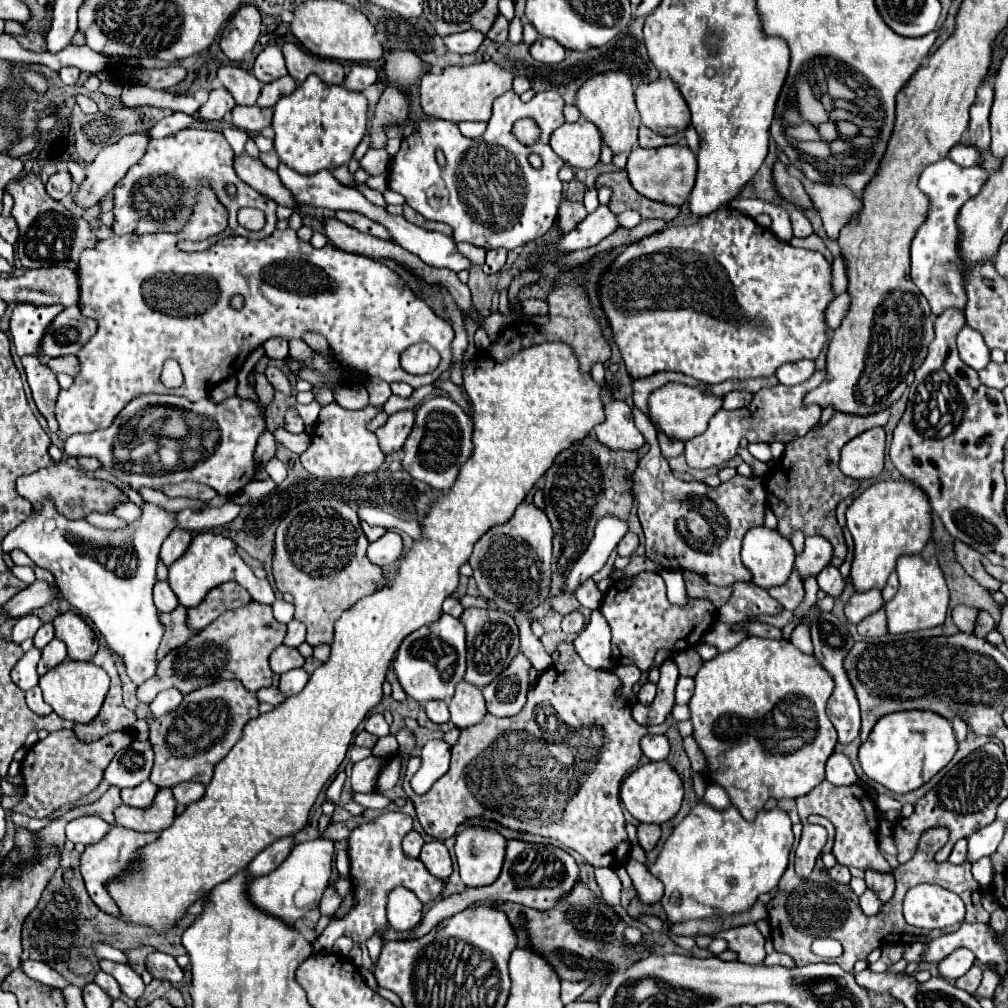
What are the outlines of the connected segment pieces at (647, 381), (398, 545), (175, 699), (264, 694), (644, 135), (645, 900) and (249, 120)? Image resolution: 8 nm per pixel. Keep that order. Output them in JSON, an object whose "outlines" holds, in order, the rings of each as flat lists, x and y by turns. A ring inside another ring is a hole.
{"outlines":[[[657,372,653,376,647,376,647,378,639,378,633,382,633,402,635,406,645,414,649,416,647,412,647,398,653,390,661,388,663,384,667,382,681,383,688,386,698,386,699,382,690,376,683,376,683,374,677,374,677,372]],[[393,530,383,534,379,540,369,544,367,548,367,558,377,566,387,566,397,562,401,554,403,554,403,542,401,542,401,536]],[[171,688,171,690,165,690,165,692,157,694,157,698,149,704,149,708,151,708,153,716,163,716,165,712,175,710,181,704,181,700,183,700,183,694,175,688]],[[275,686,257,692,257,698,259,698,261,702,269,702,269,704,273,704,273,706,279,706,279,704,285,700,285,696,281,694,281,690,275,688]],[[645,126,639,128,639,146,641,148,657,148,657,146,667,146,667,144,677,144,683,138,683,132,677,132,673,136,661,136]],[[627,858,625,870,627,870,627,874,629,874,631,880,633,880,633,888,635,888,637,896,639,896,639,902,641,902,641,904,651,906,651,904,655,904,655,902,661,900,663,884,661,884,643,864,639,864,639,862,633,860,633,858]],[[235,106,231,112,231,124,249,134,257,134,263,128,267,128,271,124,271,118,273,118,273,108]]]}

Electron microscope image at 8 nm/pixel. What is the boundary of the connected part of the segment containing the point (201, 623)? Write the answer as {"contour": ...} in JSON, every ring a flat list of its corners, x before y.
{"contour":[[225,582,217,588,213,588,197,608,187,610,187,626,191,630,199,632,205,626,209,626,217,616,221,616,223,612,245,606,249,602,251,602,251,596,243,586,239,586,235,582]]}

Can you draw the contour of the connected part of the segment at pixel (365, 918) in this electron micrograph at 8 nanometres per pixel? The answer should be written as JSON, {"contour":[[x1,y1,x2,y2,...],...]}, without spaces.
{"contour":[[385,812,375,822,363,824,351,832,349,846,347,846,349,860,351,860,349,880,353,884,357,904,345,918,333,918,331,920,331,924,323,930,323,934,313,942,313,954,331,952,331,946,339,936,351,936,355,942,365,944,375,930,383,932,387,926,387,918,385,918,387,896,397,886,409,888,413,894,419,896,419,900,424,905,433,902,441,894,441,890,443,890,441,878,433,878,425,870,421,860,407,858,401,850,401,840,411,828,413,828,413,820,407,814]]}

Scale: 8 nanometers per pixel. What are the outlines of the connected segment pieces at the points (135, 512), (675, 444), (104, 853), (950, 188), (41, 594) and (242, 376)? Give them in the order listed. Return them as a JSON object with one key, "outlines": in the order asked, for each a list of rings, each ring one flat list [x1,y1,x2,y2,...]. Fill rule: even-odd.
{"outlines":[[[125,504,125,506,117,508,113,514,115,514,117,518,125,520,125,522,133,522,133,520,135,520,135,518,141,514,141,510,139,510,135,504]],[[657,430,657,440,659,440,661,454,663,454,665,458,675,458,675,456,683,454,683,442,681,442,681,440,673,440,673,438,665,436,661,430]],[[113,826,107,836,91,846,85,848,85,852,81,854,81,860,79,860,79,870,83,874,83,880,85,880,85,886,87,886,87,892,91,896,91,900,107,914,115,916,115,918,121,918,121,912,117,910,117,904,113,904,113,898,109,898,109,892,107,892,107,884,115,878,119,878,123,874,123,870,127,870,135,860,137,860,137,854,143,846,155,842,159,838,157,832,137,832,137,830,127,830,127,828,121,828,121,826]],[[943,158,931,166,927,166,919,178,919,188,929,196,931,208,925,224,917,230,911,244,911,280,927,298,933,316,949,308,965,310,967,294,963,282,963,262,957,250,957,240,961,240,961,232,957,226,957,214,961,206,981,190,981,184,989,178,983,166,961,168,951,158]],[[35,580,29,588,21,590,13,600,9,600,1,608,1,614,9,616,9,618,19,618,19,616,35,612,37,608,41,608,41,606,53,602,53,600,55,600,55,590,49,588,41,580]],[[261,345,245,360,245,364,241,366,241,370,237,372,237,392,235,392,235,394,241,396,241,398,249,398,249,400,253,400,253,402,257,402,257,404,261,404,261,400,259,400,259,396,255,394,255,388,249,384,249,374,251,374,253,366,257,364,263,355,265,355,265,351]]]}

